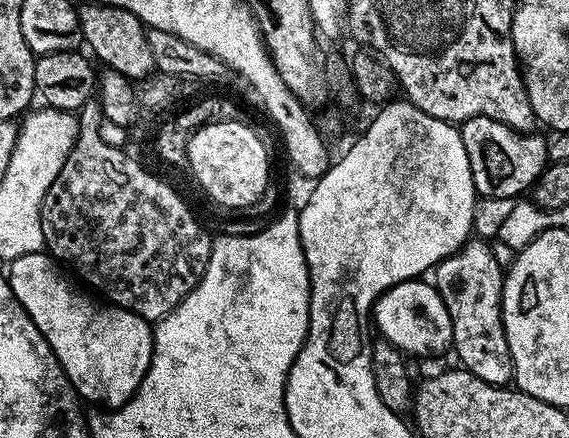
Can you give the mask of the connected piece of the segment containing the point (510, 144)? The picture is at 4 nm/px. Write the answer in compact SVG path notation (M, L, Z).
M473 117L461 122L462 138L464 139L464 151L468 151L468 163L472 167L472 179L474 180L474 192L483 198L488 197L513 197L521 198L521 193L531 188L548 164L548 141L537 137L537 132L527 134L518 133L512 127L500 123L496 119L487 117Z

